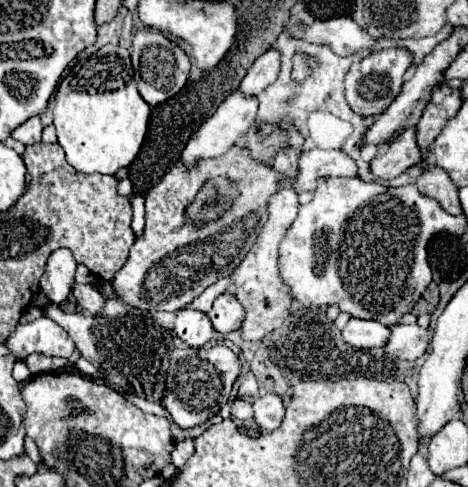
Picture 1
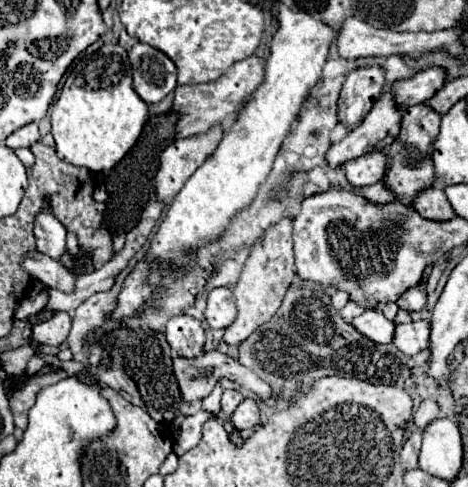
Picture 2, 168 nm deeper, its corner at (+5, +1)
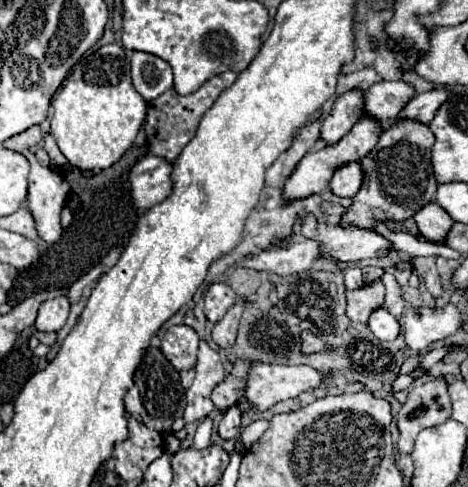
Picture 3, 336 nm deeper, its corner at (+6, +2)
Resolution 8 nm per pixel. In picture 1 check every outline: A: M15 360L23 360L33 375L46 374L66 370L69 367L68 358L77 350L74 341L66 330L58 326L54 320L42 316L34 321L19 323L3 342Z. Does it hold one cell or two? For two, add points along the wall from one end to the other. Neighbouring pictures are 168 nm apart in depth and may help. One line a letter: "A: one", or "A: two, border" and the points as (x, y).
A: two, border (67, 359), (65, 357), (35, 352), (30, 353), (23, 360)

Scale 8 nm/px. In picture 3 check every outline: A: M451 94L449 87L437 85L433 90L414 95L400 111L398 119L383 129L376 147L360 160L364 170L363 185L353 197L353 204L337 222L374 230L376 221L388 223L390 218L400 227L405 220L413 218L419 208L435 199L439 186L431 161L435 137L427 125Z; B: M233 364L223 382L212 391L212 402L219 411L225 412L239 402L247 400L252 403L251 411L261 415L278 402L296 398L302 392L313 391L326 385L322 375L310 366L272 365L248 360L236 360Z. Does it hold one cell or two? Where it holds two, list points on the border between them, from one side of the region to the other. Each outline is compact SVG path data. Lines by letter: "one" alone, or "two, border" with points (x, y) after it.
A: two, border (398, 117), (410, 117), (427, 124)
B: two, border (252, 362), (246, 373), (244, 399)

